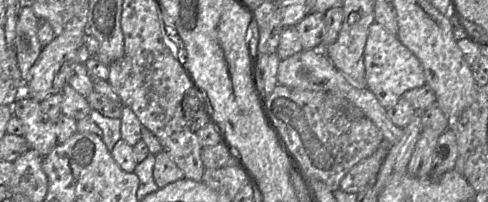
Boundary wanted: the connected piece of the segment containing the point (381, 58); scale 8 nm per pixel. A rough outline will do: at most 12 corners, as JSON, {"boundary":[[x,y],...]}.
{"boundary":[[379,23],[369,26],[366,88],[385,109],[425,84],[418,58]]}

